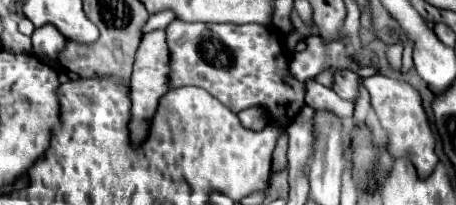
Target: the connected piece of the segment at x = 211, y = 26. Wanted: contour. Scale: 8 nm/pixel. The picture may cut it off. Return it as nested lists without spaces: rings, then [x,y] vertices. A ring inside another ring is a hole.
[[[173,21],[167,27],[167,41],[171,49],[171,87],[183,87],[183,85],[195,85],[211,93],[215,99],[219,99],[225,107],[229,107],[233,113],[239,113],[249,107],[263,107],[271,121],[277,121],[283,129],[281,137],[277,139],[277,149],[273,151],[273,173],[287,169],[287,127],[293,123],[295,115],[305,105],[305,83],[299,83],[289,73],[289,59],[283,51],[283,41],[279,33],[271,25],[217,25],[217,23],[185,23],[185,21]]]

